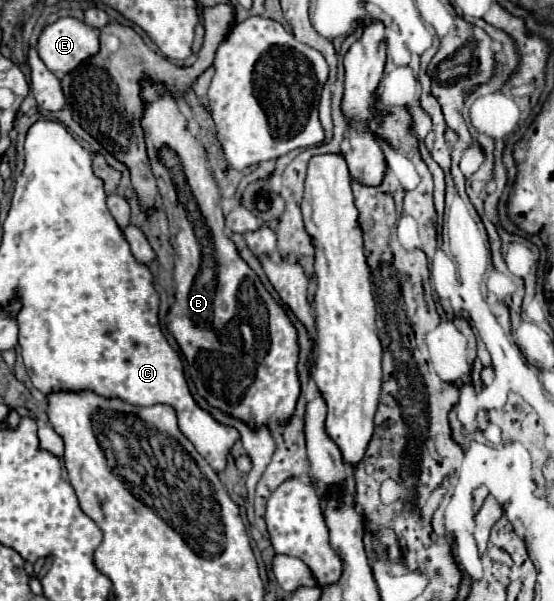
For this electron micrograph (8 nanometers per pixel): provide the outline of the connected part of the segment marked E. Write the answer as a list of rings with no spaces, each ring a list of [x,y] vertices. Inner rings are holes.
[[[59,18],[49,24],[37,42],[39,58],[59,78],[99,52],[99,32],[77,18]]]

